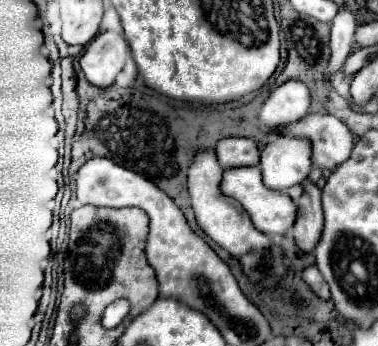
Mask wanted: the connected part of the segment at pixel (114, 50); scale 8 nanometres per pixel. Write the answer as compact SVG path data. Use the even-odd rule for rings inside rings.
M99 32L87 46L79 60L83 74L95 86L111 86L121 72L129 46L117 32Z

